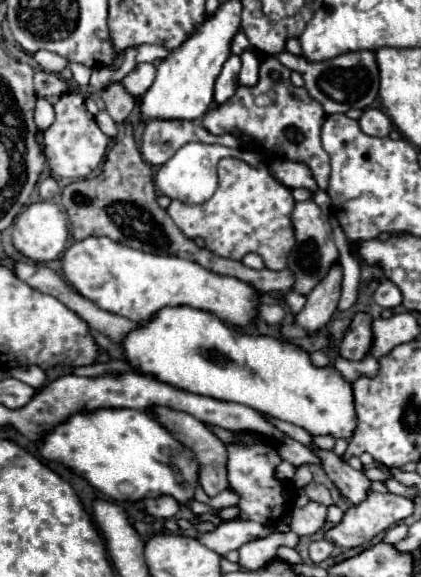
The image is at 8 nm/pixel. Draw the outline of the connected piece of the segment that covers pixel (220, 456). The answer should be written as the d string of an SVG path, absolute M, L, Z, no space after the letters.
M154 407L156 415L158 415L158 421L178 439L182 441L186 447L190 447L194 453L196 453L196 459L200 463L200 485L204 489L204 493L208 497L214 497L226 489L230 489L230 483L228 483L228 475L226 475L226 461L228 461L228 451L226 451L226 445L206 427L202 425L198 419L190 417L188 413L182 413L182 411L172 411L172 409L166 409L166 407Z

